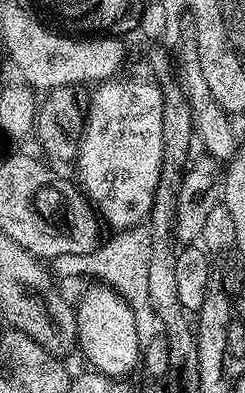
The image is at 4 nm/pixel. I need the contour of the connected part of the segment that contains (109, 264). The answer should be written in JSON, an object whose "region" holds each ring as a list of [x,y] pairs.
{"region":[[[145,226],[117,230],[99,244],[94,252],[69,253],[51,258],[50,269],[57,278],[74,279],[88,275],[90,279],[109,285],[128,303],[136,324],[137,341],[140,347],[152,343],[155,338],[164,335],[163,320],[152,310],[152,299],[149,298],[149,260],[151,258],[150,237]]]}

